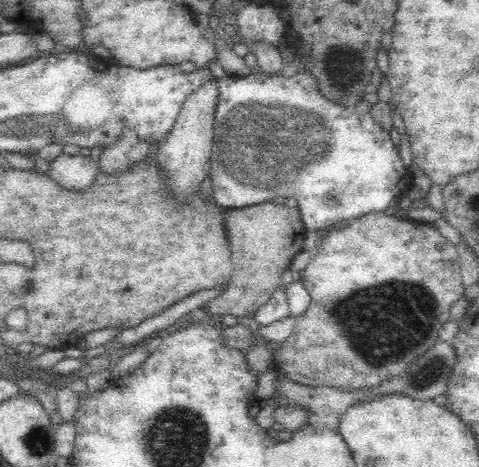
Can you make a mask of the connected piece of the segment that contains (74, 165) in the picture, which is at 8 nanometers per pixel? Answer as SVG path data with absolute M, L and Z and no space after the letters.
M60 153L50 161L47 175L61 187L72 191L83 191L95 180L99 168L89 156Z

